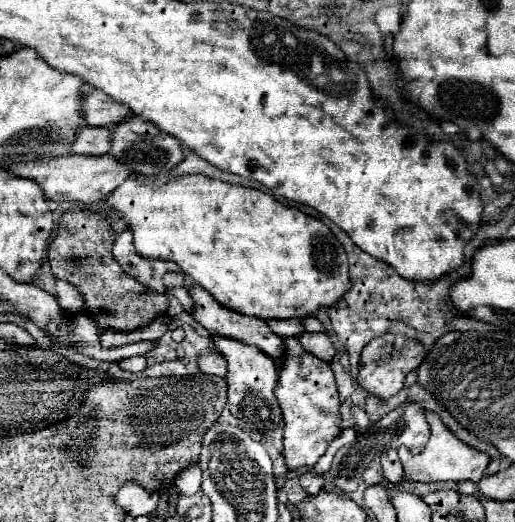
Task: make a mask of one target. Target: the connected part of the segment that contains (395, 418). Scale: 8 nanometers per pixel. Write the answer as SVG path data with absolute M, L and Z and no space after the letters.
M402 403L396 409L392 409L388 415L384 415L380 421L376 421L372 427L368 427L364 433L360 433L356 443L344 445L338 449L338 453L334 455L332 467L330 467L330 481L334 483L334 487L338 487L344 493L356 491L368 463L374 461L374 457L380 455L384 449L388 449L388 447L398 449L400 445L422 449L426 441L428 441L428 425L424 419L424 409L418 405Z

